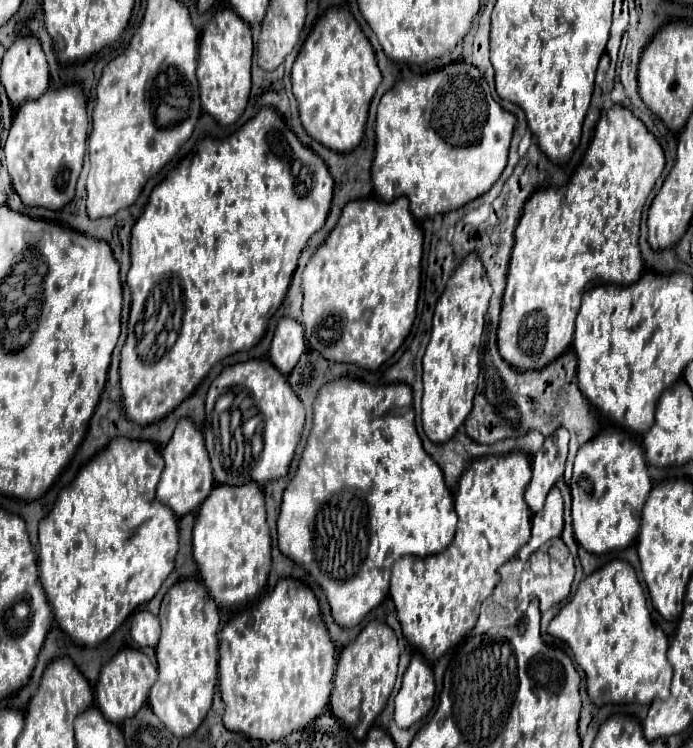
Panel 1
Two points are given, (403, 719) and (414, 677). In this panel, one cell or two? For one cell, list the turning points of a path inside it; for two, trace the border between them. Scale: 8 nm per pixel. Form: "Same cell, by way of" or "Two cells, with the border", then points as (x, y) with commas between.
Same cell, by way of (405, 698)

